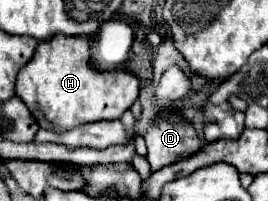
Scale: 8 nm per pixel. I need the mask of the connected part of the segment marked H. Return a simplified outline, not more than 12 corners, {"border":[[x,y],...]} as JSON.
{"border":[[90,41],[38,43],[16,95],[44,129],[120,119],[140,83]]}

